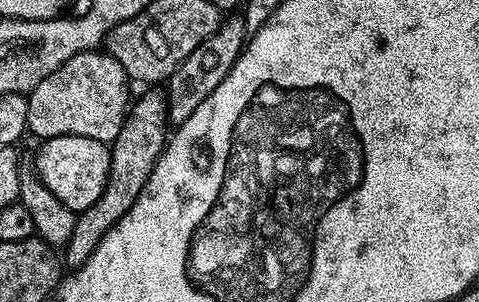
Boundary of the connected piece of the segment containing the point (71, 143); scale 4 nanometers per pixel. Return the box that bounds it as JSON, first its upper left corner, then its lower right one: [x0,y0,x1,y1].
[35,136,110,213]

